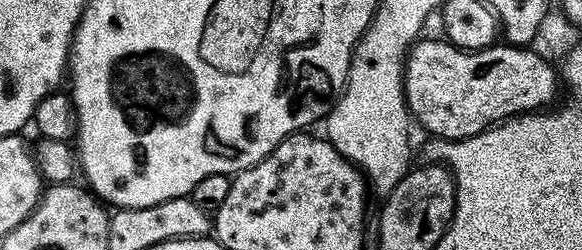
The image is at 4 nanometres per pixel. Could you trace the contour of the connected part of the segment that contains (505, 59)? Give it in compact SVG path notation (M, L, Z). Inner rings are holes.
M422 38L411 45L406 55L402 84L409 115L418 119L431 137L463 140L511 116L553 105L560 76L555 65L530 46L498 42L478 52L465 52L442 38Z

